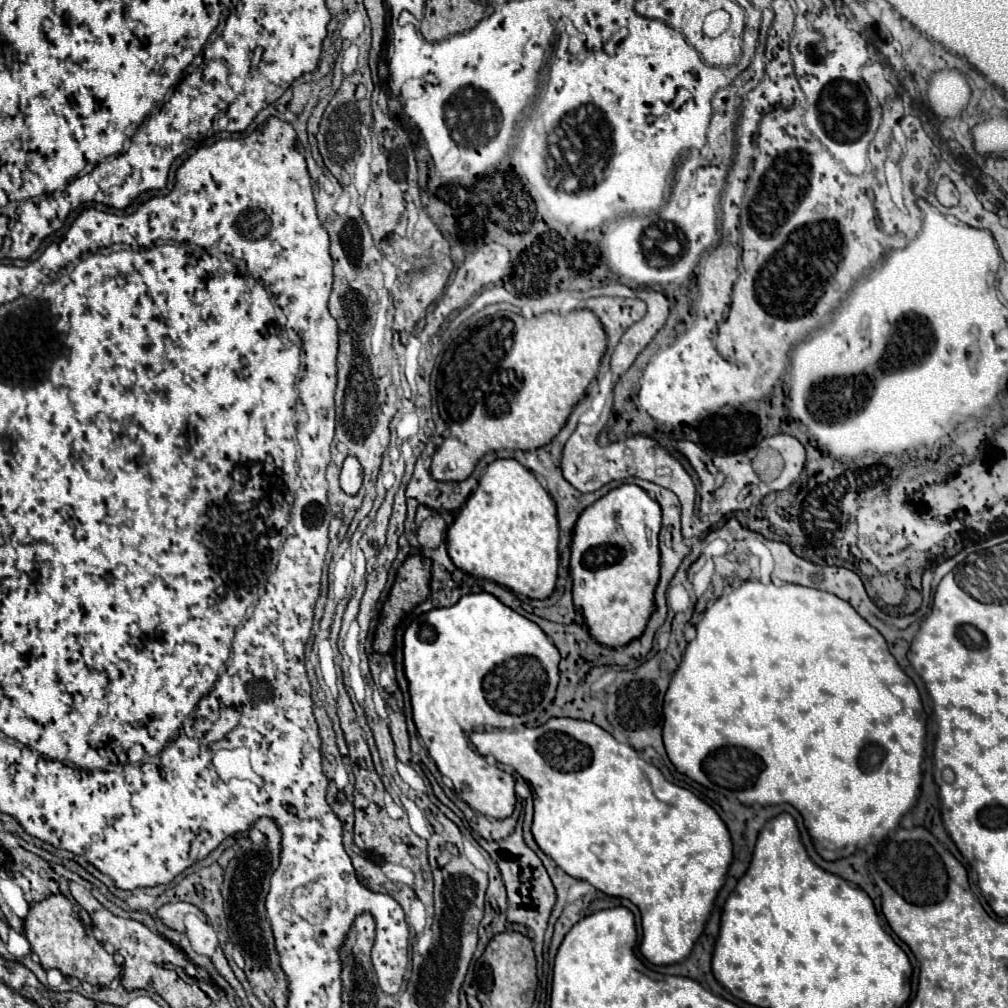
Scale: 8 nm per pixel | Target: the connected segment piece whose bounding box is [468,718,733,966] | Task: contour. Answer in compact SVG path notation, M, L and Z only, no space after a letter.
M551 718L535 728L469 728L468 738L479 754L491 754L497 762L511 764L531 784L535 798L531 832L539 848L569 876L587 880L609 896L629 898L641 910L643 940L639 950L651 964L667 966L685 960L705 928L733 862L731 834L719 814L693 792L667 782L659 768L645 762L633 746L617 742L593 722Z

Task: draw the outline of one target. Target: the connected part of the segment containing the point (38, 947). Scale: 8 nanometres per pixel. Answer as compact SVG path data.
M51 894L49 898L35 902L23 920L23 928L31 950L39 956L39 964L45 970L57 968L65 976L79 978L81 982L87 982L91 986L109 986L111 980L121 976L121 966L103 948L103 944L97 942L95 936L85 930L73 910L73 904L63 894Z

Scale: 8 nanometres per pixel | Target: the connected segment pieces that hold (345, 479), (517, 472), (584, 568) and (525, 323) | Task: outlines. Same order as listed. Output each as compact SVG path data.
M347 456L343 466L341 466L341 488L343 488L343 492L347 492L349 496L357 494L357 490L361 488L361 480L363 480L363 468L361 468L359 460L355 456Z
M495 460L463 504L445 542L453 564L475 576L495 580L527 598L545 600L555 590L559 568L557 508L535 474L517 460Z
M621 484L579 516L571 544L573 602L599 644L617 648L643 634L655 610L659 530L661 508L657 500L635 484Z
M573 310L565 316L547 312L531 320L513 312L497 312L465 328L449 344L437 374L439 414L453 438L445 438L433 454L431 476L441 482L461 482L487 452L535 450L549 444L563 428L573 406L585 396L605 350L607 334L591 310Z

